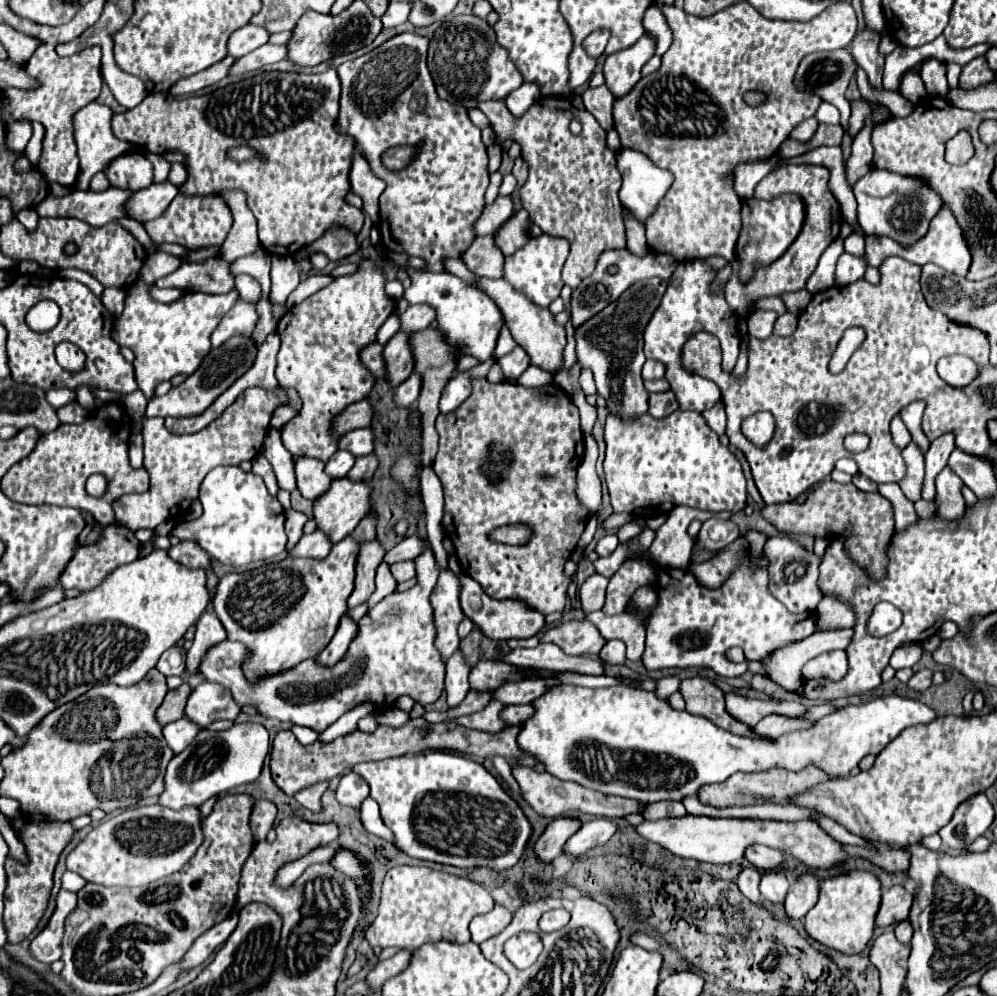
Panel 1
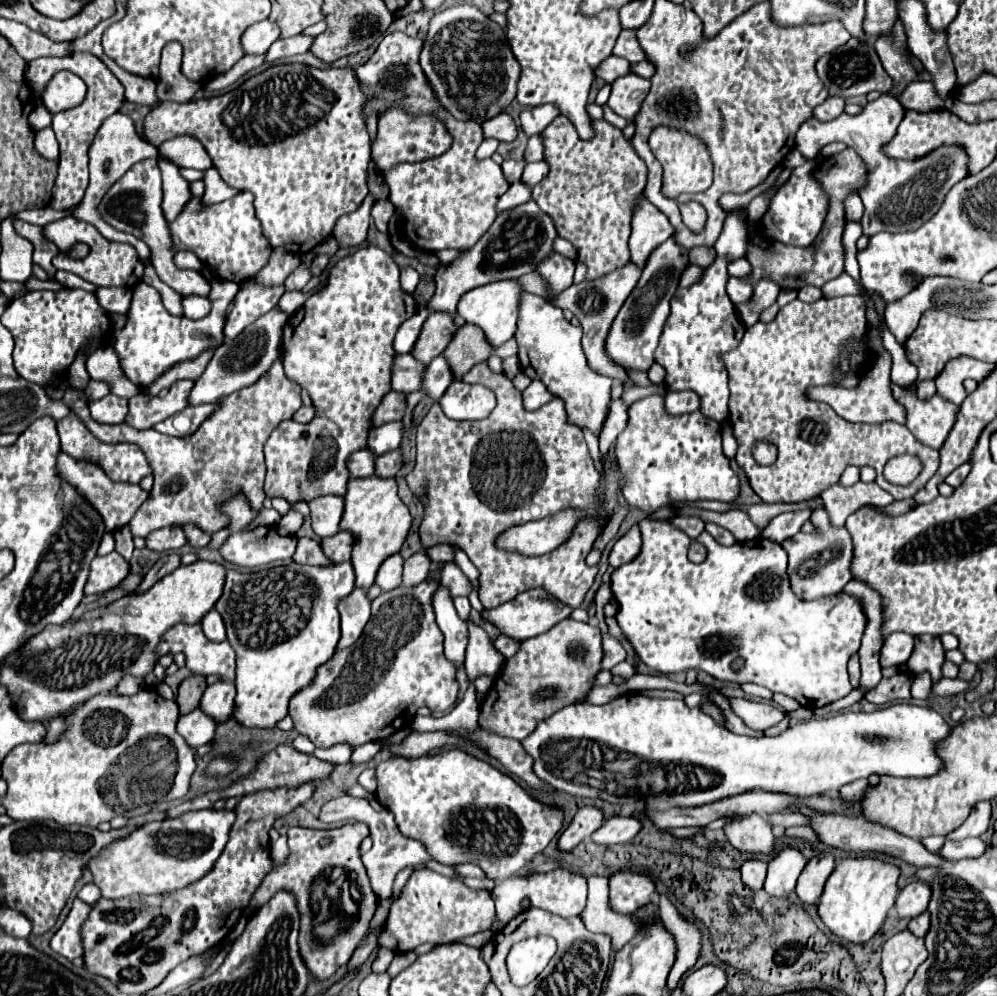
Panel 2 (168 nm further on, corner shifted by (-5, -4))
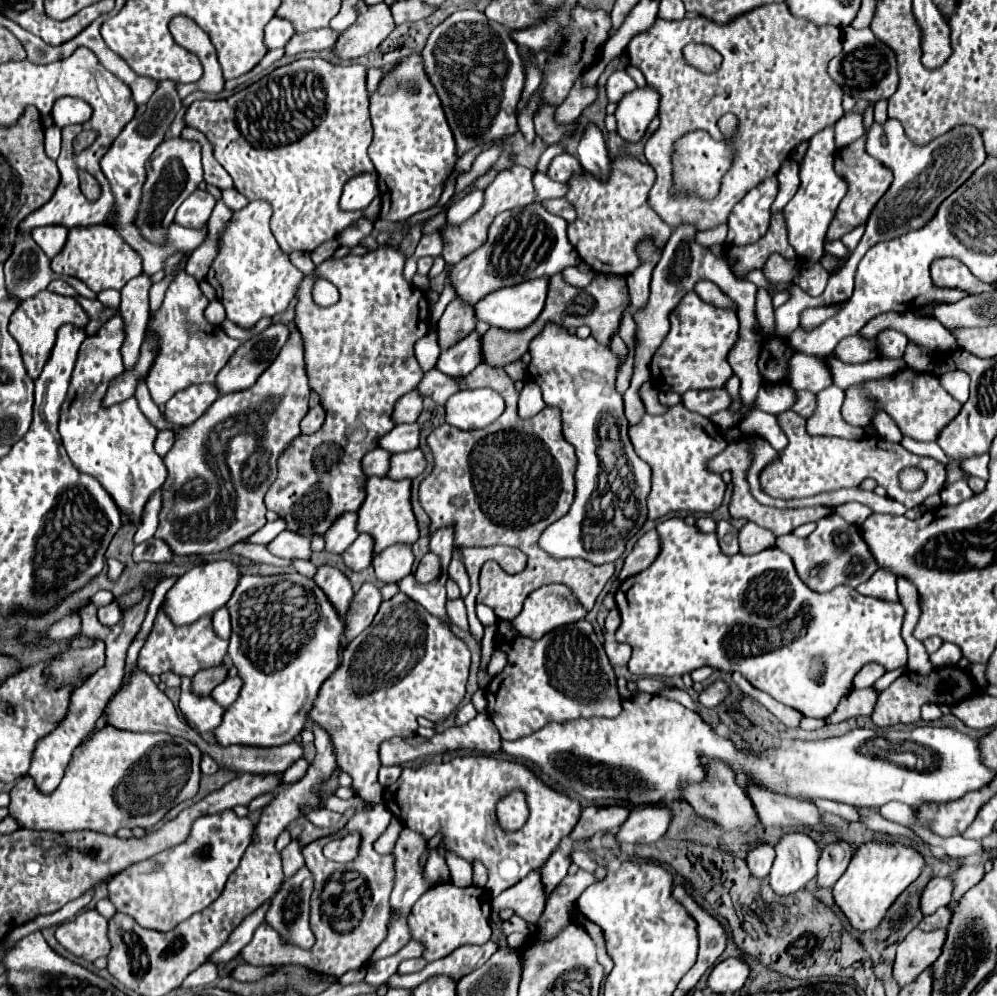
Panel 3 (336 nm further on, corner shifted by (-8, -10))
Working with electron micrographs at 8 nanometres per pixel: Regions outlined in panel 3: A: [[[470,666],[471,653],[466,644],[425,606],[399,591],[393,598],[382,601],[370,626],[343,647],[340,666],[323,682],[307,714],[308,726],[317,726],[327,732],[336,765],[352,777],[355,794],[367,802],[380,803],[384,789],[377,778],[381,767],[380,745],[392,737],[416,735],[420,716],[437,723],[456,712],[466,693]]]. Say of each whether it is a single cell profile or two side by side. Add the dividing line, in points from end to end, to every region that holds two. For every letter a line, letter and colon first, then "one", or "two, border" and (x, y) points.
A: one

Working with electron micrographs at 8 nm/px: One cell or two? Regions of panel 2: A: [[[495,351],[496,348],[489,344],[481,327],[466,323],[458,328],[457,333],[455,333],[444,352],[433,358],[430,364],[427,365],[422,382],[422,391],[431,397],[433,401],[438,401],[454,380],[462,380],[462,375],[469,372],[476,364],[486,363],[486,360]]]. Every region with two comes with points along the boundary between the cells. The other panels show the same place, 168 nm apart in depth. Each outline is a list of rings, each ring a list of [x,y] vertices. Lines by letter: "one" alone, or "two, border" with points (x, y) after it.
A: two, border (441, 354), (447, 361), (454, 379)

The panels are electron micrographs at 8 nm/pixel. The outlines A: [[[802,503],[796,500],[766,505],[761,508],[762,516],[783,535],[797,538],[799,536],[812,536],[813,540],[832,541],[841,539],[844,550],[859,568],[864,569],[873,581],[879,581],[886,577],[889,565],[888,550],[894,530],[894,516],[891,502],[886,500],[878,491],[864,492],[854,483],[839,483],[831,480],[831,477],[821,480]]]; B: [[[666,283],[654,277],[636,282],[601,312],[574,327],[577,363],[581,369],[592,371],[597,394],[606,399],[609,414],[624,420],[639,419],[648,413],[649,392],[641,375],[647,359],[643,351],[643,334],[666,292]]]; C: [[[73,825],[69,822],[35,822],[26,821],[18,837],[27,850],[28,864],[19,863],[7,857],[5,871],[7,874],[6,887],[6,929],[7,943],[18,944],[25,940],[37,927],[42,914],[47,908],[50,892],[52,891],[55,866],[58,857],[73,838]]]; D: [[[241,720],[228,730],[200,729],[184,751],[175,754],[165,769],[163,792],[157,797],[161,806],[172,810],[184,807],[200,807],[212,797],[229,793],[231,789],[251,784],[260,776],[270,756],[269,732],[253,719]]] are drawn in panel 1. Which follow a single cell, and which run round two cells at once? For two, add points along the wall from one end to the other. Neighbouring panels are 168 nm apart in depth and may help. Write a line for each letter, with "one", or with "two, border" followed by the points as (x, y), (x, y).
A: one
B: one
C: one
D: one

